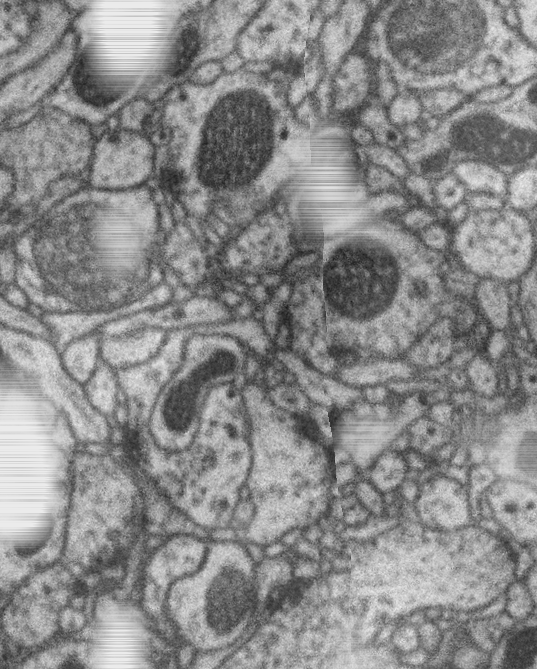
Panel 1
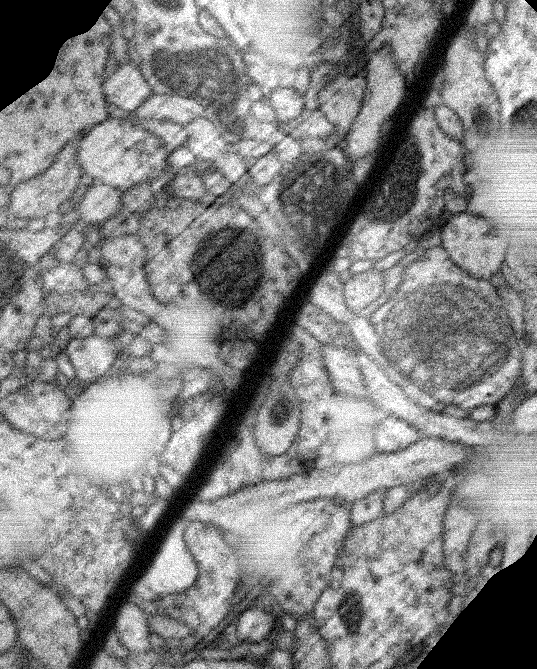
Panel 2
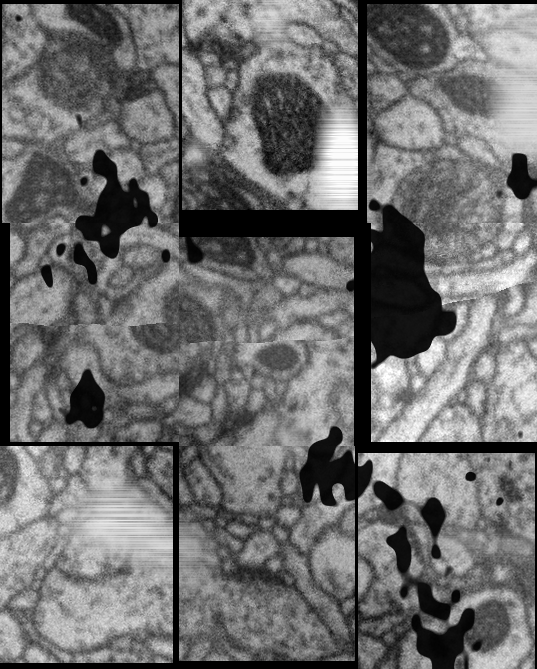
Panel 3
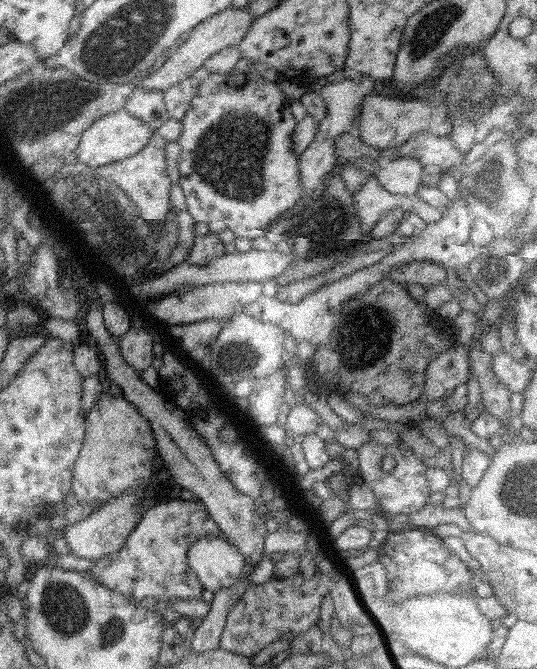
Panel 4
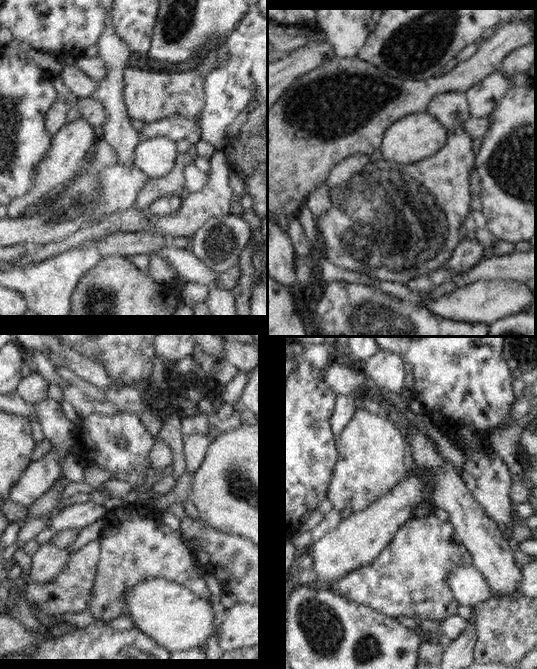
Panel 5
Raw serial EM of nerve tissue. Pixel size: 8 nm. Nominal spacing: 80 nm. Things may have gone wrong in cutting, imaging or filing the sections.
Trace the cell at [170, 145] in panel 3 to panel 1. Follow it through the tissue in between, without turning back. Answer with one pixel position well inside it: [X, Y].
[374, 118]

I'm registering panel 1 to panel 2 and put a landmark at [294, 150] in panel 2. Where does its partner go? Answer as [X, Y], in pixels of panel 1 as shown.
[370, 151]

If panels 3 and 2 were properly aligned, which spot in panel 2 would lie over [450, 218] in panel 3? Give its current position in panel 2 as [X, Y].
[441, 340]

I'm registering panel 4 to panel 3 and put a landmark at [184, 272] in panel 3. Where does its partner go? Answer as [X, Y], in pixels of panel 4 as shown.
[369, 270]

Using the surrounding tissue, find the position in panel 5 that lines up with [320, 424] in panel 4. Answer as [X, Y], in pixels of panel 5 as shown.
[56, 391]

